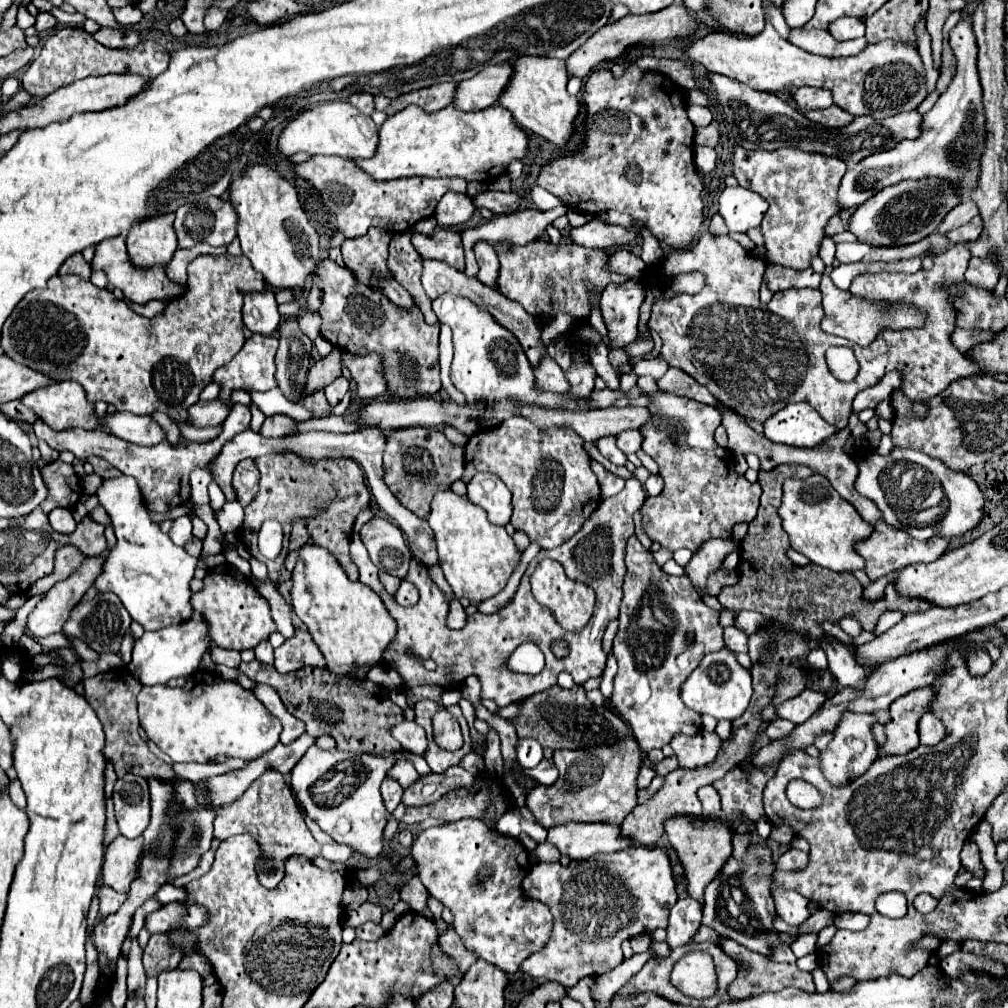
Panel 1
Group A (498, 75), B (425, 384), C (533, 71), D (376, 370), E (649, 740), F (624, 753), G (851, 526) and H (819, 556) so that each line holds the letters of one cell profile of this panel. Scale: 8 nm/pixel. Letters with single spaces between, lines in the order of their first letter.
A
B
C
D
E
F
G H

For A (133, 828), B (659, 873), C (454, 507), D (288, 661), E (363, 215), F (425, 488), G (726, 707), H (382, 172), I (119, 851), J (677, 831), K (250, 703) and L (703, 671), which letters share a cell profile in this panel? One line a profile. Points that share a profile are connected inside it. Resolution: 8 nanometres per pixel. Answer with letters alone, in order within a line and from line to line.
A
B
C
D
E
F
G L
H
I
J
K

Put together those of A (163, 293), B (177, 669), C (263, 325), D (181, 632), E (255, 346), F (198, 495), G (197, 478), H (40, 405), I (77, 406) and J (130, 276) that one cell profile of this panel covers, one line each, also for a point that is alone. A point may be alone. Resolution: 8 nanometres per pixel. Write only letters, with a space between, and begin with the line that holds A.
A J
B D
C
E
F G
H I

